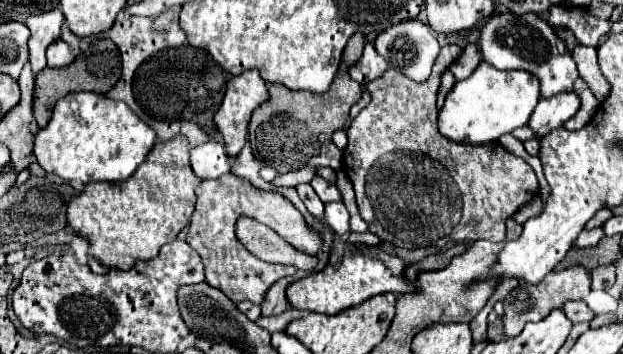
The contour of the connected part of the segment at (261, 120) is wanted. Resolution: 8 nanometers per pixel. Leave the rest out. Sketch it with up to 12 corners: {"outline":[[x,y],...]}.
{"outline":[[354,34],[330,90],[270,86],[254,110],[256,158],[286,174],[304,164],[342,168],[332,132],[346,124],[362,86],[348,68]]}

